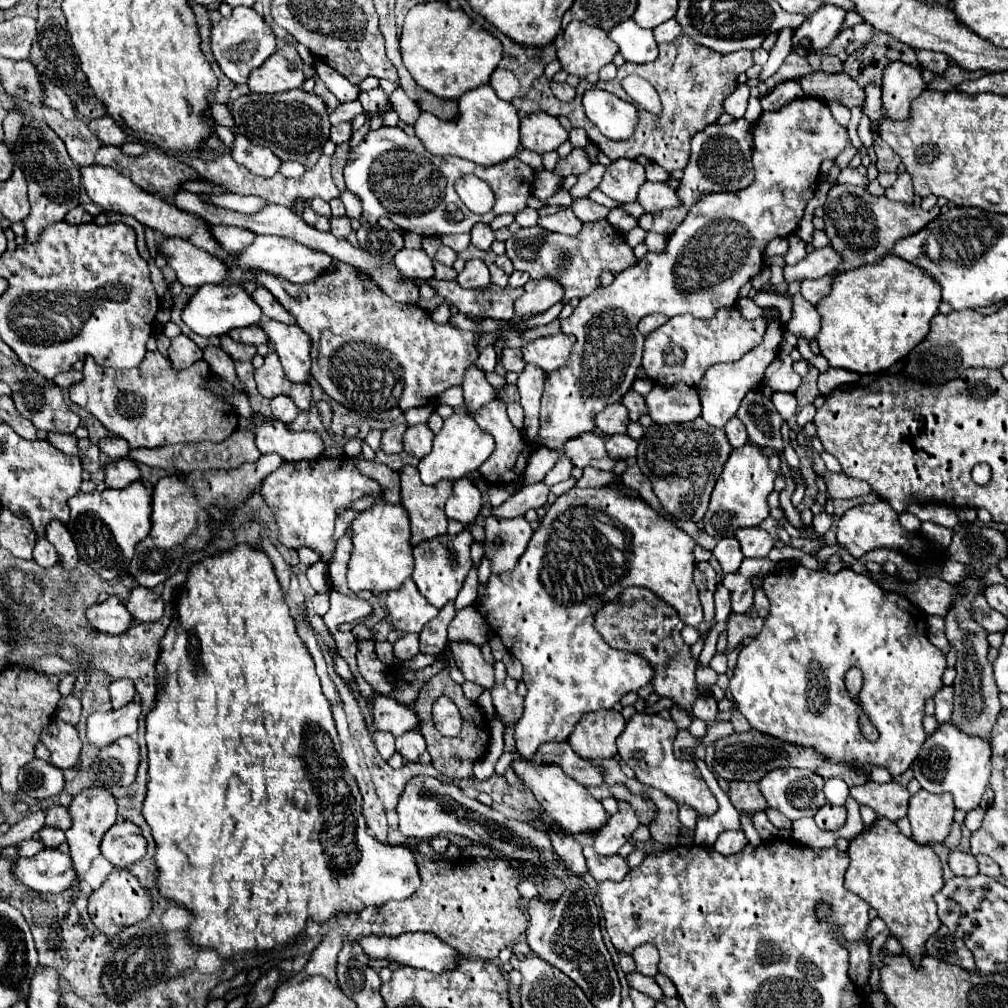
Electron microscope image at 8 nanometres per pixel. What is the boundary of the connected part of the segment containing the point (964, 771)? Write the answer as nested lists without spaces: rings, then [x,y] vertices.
[[[952,723],[940,725],[922,745],[912,763],[914,777],[922,789],[930,793],[952,793],[954,803],[962,811],[978,807],[990,779],[990,741],[984,737],[968,735]]]

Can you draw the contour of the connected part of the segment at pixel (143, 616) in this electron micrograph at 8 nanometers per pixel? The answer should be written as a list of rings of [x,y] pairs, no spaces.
[[[134,587],[126,607],[136,623],[154,623],[164,615],[164,603],[160,595],[148,589]]]

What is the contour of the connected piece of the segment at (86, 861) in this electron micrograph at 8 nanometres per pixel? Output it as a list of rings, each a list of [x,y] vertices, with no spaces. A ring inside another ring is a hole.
[[[90,787],[80,791],[72,803],[70,803],[70,819],[72,819],[72,827],[66,831],[66,841],[70,845],[70,857],[74,863],[74,869],[78,873],[78,879],[84,879],[90,863],[96,855],[100,855],[100,841],[104,837],[104,833],[114,825],[116,821],[116,803],[114,797],[106,791],[106,789],[98,789],[98,787]]]

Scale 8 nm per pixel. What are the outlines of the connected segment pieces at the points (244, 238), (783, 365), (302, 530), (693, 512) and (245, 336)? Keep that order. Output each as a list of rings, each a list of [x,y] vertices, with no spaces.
[[[216,225],[210,227],[212,237],[218,241],[218,245],[228,251],[228,253],[238,253],[242,251],[246,245],[250,245],[254,241],[254,233],[248,229],[240,229],[240,227],[226,227],[226,225]]]
[[[777,355],[770,367],[766,369],[762,385],[774,391],[790,391],[790,393],[798,389],[800,377],[793,370],[793,360],[789,355]]]
[[[350,457],[342,459],[314,459],[314,461],[288,461],[270,473],[262,483],[262,495],[274,509],[278,519],[278,541],[290,549],[308,547],[320,555],[322,563],[328,563],[334,555],[334,521],[336,511],[344,509],[352,501],[378,493],[378,483],[362,477]]]
[[[696,417],[686,425],[652,425],[644,429],[644,437],[638,443],[638,467],[652,481],[656,497],[672,517],[700,521],[730,451],[726,433]]]
[[[258,325],[232,329],[232,331],[228,331],[228,335],[230,335],[234,341],[246,343],[246,345],[260,345],[260,343],[266,343],[266,335],[262,333],[262,329],[258,329]]]

